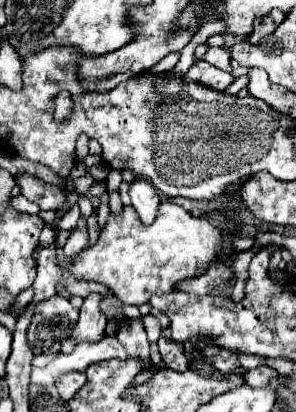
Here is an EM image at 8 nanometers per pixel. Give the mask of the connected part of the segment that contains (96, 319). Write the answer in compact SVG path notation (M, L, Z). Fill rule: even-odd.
M90 293L84 299L84 305L80 307L80 319L72 335L62 343L62 353L70 353L72 347L82 341L98 341L106 335L104 329L106 329L108 319L100 311L100 301L102 301L100 293Z

